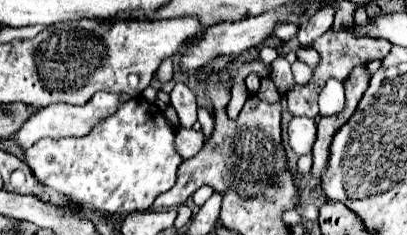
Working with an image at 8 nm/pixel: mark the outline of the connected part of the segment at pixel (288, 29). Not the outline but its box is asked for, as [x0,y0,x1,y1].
[273,23,299,41]

